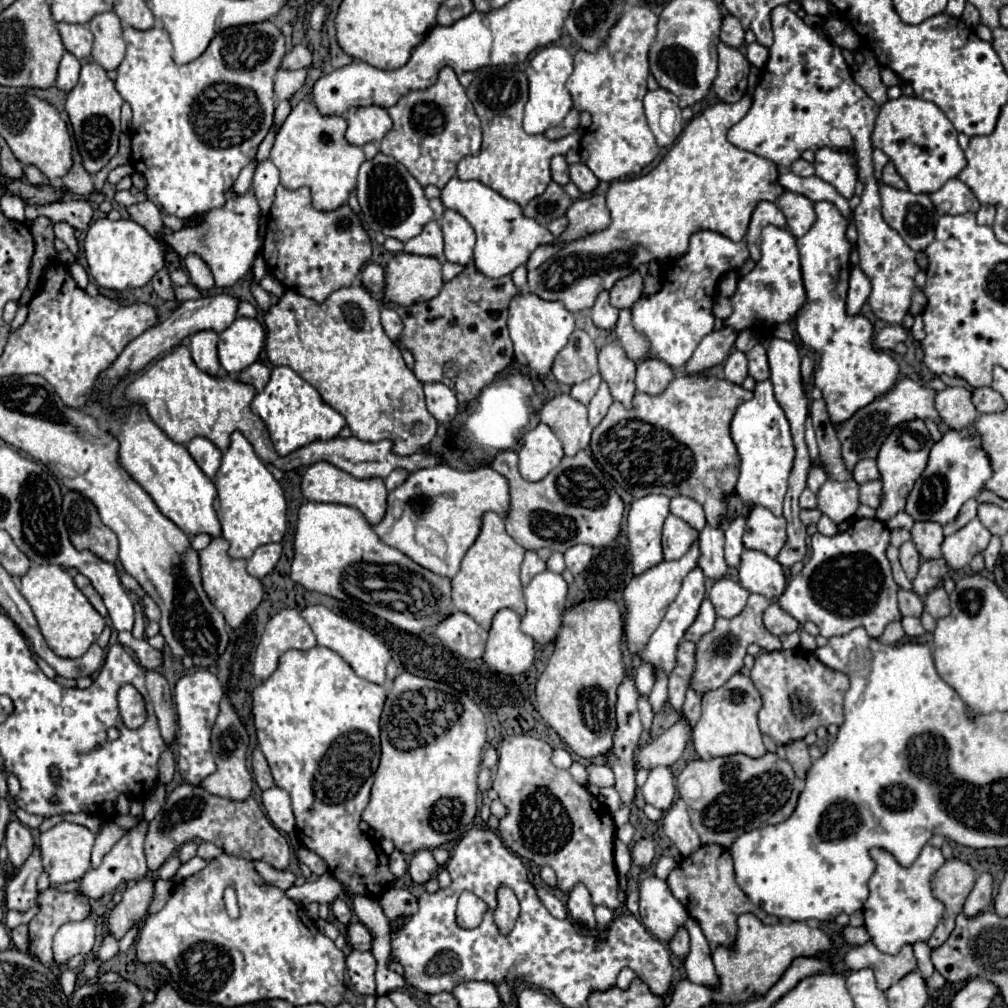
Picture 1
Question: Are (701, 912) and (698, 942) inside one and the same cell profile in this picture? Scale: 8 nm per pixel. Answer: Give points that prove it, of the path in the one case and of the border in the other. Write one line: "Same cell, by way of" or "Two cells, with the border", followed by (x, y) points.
Two cells, with the border (689, 915), (700, 925), (704, 936), (706, 936), (710, 943), (711, 951)

